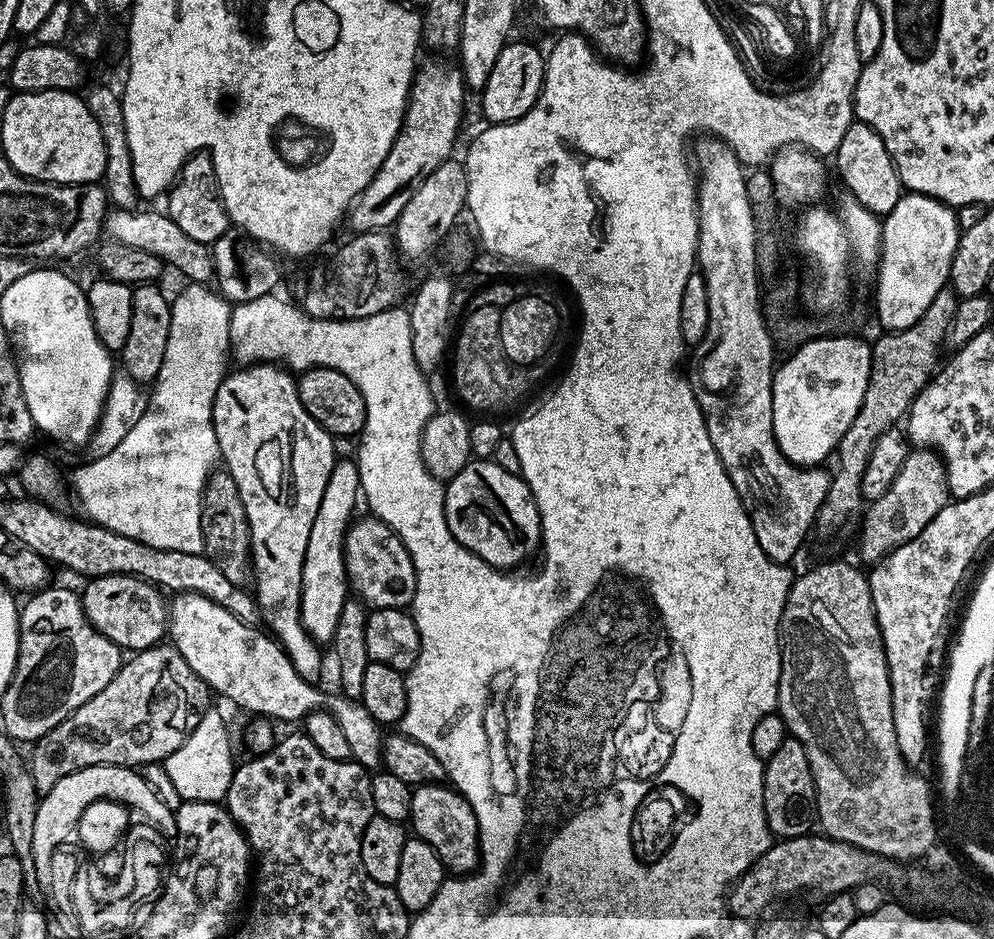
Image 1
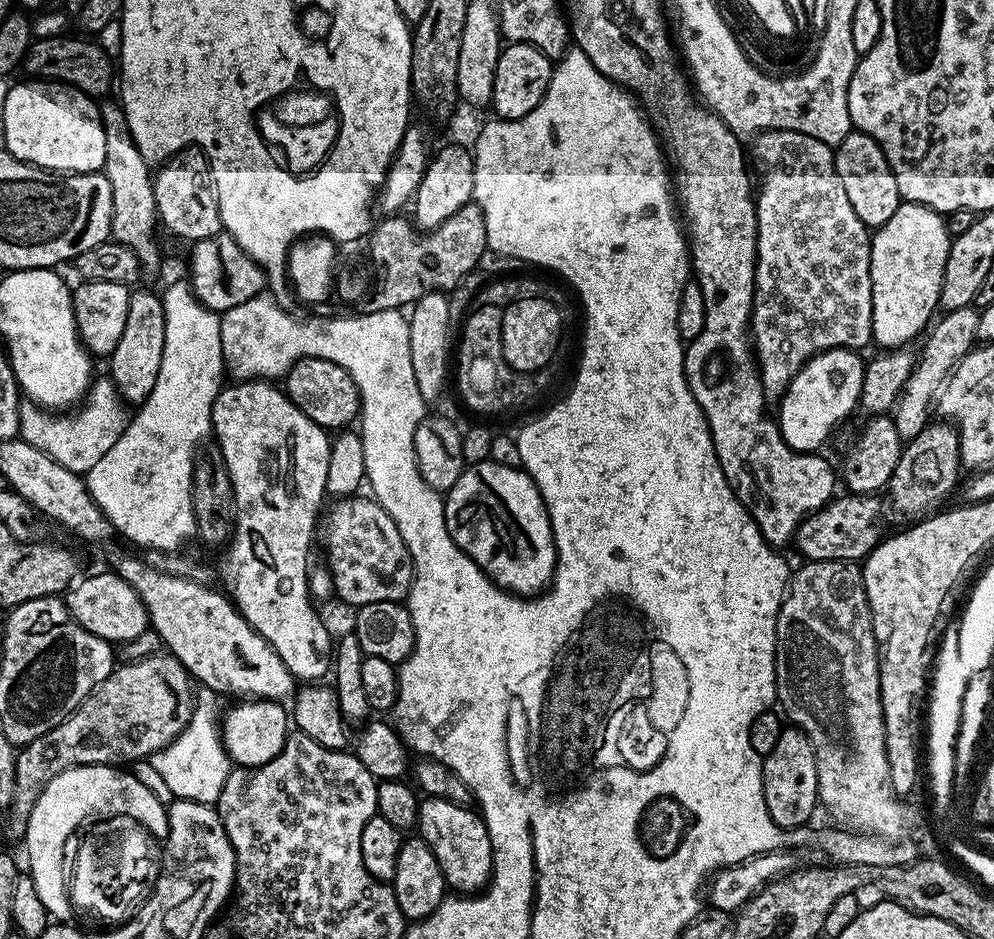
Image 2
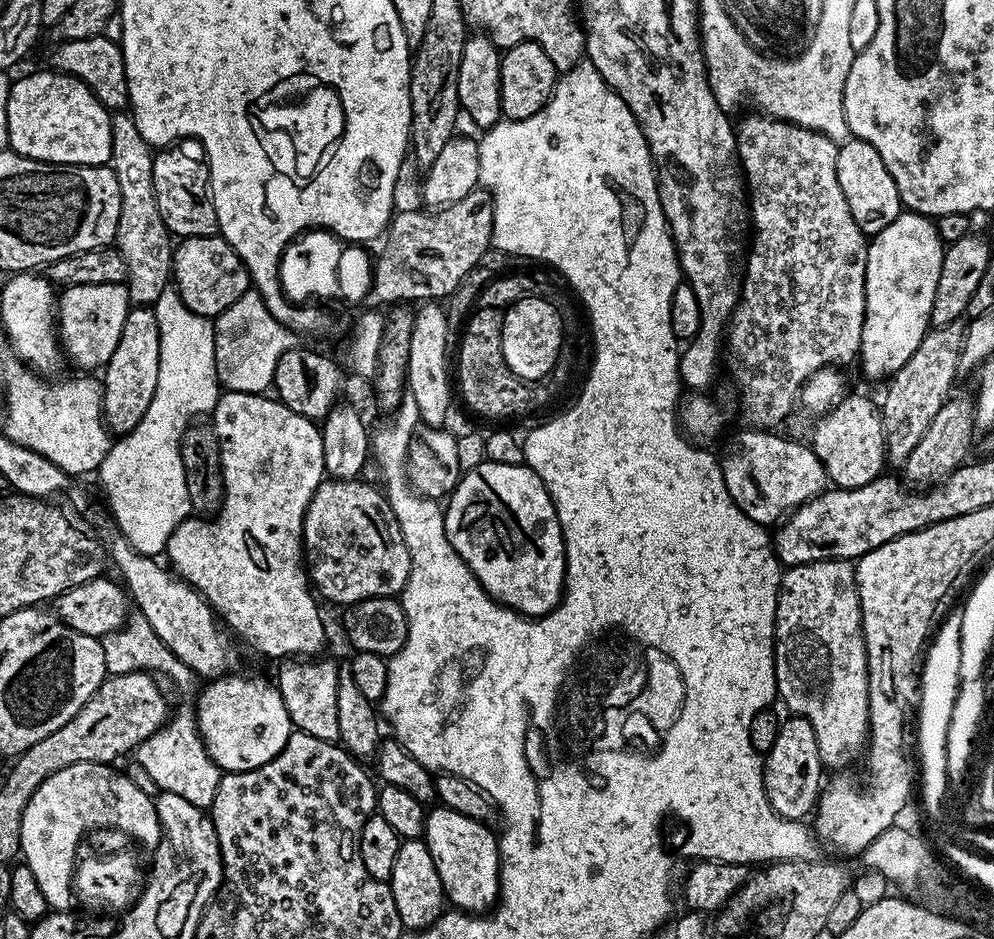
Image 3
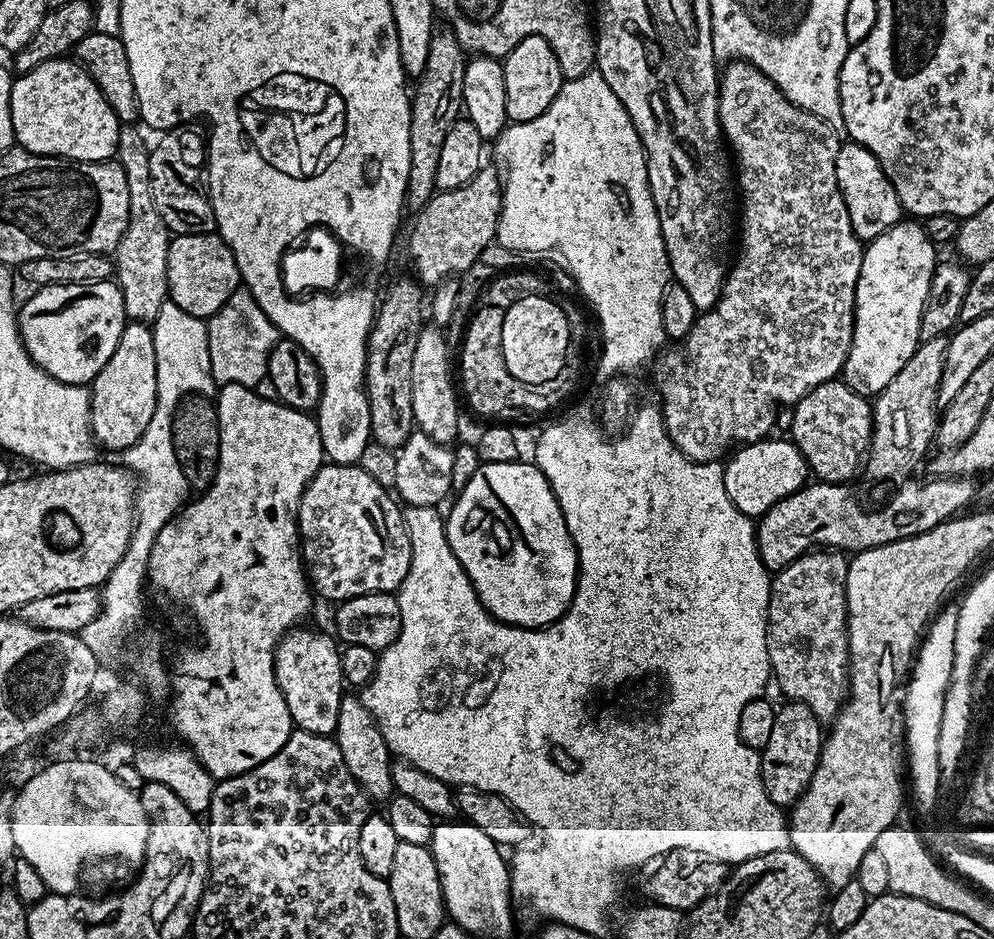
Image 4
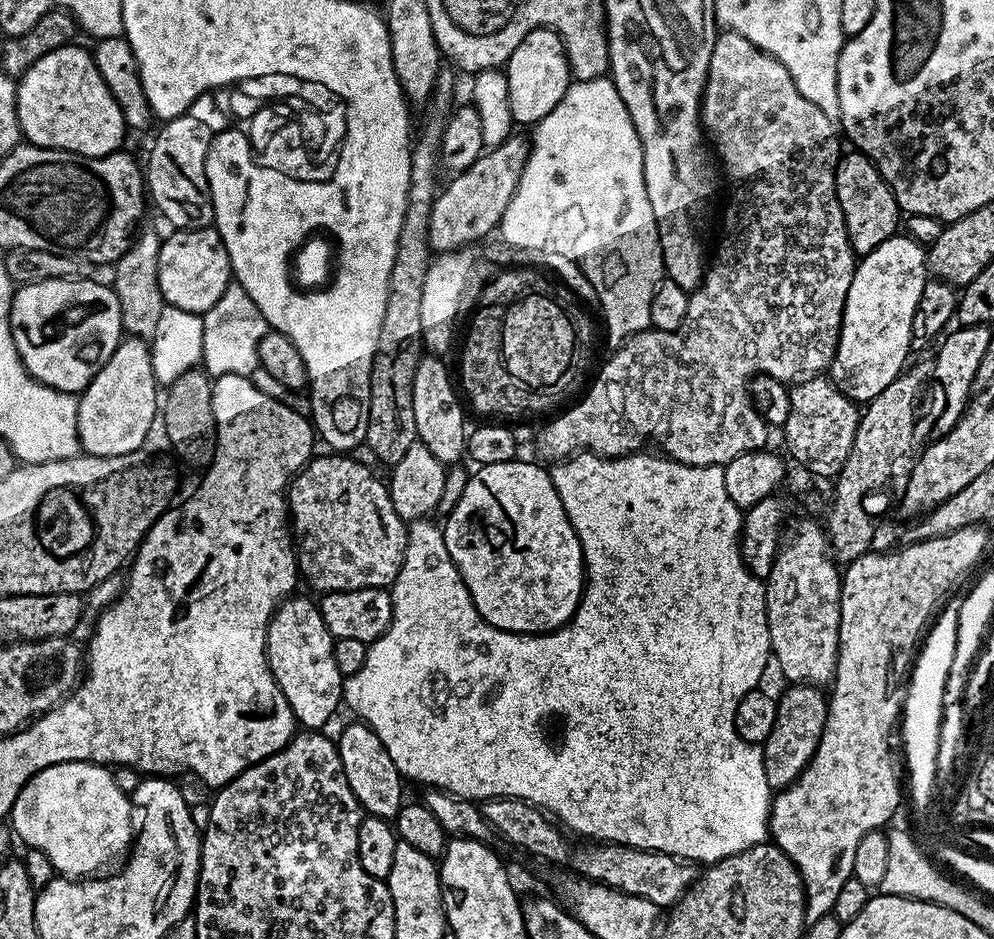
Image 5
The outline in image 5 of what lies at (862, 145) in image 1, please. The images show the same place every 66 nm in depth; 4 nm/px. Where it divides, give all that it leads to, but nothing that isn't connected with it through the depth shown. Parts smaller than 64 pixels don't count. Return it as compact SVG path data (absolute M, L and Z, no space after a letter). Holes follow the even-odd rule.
M848 150L841 155L840 165L836 168L836 193L846 222L848 241L857 257L863 258L878 250L882 242L897 235L896 223L900 224L902 220L900 206L882 174L863 152Z

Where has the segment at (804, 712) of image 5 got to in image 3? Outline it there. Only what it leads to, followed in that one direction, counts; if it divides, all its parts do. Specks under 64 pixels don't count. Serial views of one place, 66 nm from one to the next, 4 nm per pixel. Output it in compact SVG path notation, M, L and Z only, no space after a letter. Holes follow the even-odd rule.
M789 715L781 719L778 738L774 746L762 760L764 766L764 793L770 806L777 814L787 820L803 821L804 815L811 813L820 799L822 780L820 775L826 772L818 754L818 738L814 738L814 726L806 718Z

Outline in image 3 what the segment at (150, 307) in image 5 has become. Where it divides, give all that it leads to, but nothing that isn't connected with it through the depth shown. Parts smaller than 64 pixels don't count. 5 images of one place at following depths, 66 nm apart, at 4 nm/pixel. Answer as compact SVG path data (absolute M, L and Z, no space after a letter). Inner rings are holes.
M116 110L111 113L110 167L122 194L122 214L118 214L118 230L114 247L126 258L126 287L128 299L136 306L154 306L162 294L169 291L172 274L174 237L158 210L154 198L154 149L138 134L131 111Z

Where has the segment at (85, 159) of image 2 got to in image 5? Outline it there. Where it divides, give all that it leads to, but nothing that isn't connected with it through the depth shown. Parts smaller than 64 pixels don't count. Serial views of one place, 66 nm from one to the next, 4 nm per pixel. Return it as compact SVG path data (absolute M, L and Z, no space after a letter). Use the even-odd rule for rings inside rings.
M73 42L58 50L50 50L46 58L38 58L24 76L19 77L16 86L16 109L23 139L30 144L43 148L57 148L73 152L79 156L105 156L117 151L124 140L126 125L122 118L122 110L118 110L118 102L114 102L114 94L102 82L102 74L98 74L98 66L94 66L94 58L86 47L79 48Z

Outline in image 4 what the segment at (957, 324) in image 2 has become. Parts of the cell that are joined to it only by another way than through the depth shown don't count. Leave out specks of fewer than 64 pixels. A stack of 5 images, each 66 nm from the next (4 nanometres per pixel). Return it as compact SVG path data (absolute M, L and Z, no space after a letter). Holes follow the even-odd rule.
M939 336L929 340L921 340L920 345L914 350L910 362L890 378L890 386L882 389L879 396L875 397L872 404L872 440L868 444L866 459L862 468L872 480L896 480L903 482L913 475L912 472L920 464L924 455L929 455L928 447L931 449L934 444L936 426L938 423L938 404L936 400L940 396L940 383L944 373L944 355L948 349L948 336Z

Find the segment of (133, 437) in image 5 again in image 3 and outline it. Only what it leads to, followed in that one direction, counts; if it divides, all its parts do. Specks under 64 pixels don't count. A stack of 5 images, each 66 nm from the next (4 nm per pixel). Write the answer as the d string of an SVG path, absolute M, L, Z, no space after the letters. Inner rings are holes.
M148 306L129 307L126 322L122 326L122 338L118 338L114 354L110 354L102 369L104 423L113 433L132 432L134 426L142 422L142 414L146 414L150 398L154 398L154 390L158 386L159 357L160 335L155 311Z

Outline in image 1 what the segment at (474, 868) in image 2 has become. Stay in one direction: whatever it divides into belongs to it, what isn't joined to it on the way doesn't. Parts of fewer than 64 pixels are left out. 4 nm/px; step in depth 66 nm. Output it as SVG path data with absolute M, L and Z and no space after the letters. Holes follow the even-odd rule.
M422 784L412 789L410 828L438 854L445 869L452 874L471 874L480 862L480 827L474 810L455 787L444 784Z

